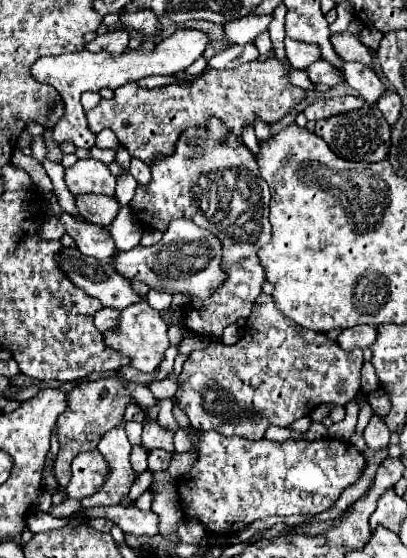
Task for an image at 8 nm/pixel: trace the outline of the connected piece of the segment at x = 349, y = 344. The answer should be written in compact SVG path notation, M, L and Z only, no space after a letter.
M354 326L350 330L342 330L338 336L338 344L342 350L354 350L354 348L368 348L376 340L376 328L374 326Z

